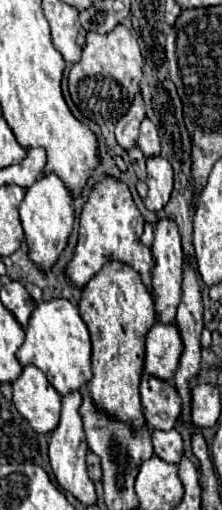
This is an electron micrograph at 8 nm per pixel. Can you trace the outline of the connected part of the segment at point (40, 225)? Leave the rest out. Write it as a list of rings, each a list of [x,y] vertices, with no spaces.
[[[56,173],[40,175],[28,189],[20,203],[20,219],[24,225],[26,243],[30,247],[30,259],[44,269],[50,269],[58,255],[64,251],[72,225],[74,225],[74,209],[70,189]]]

